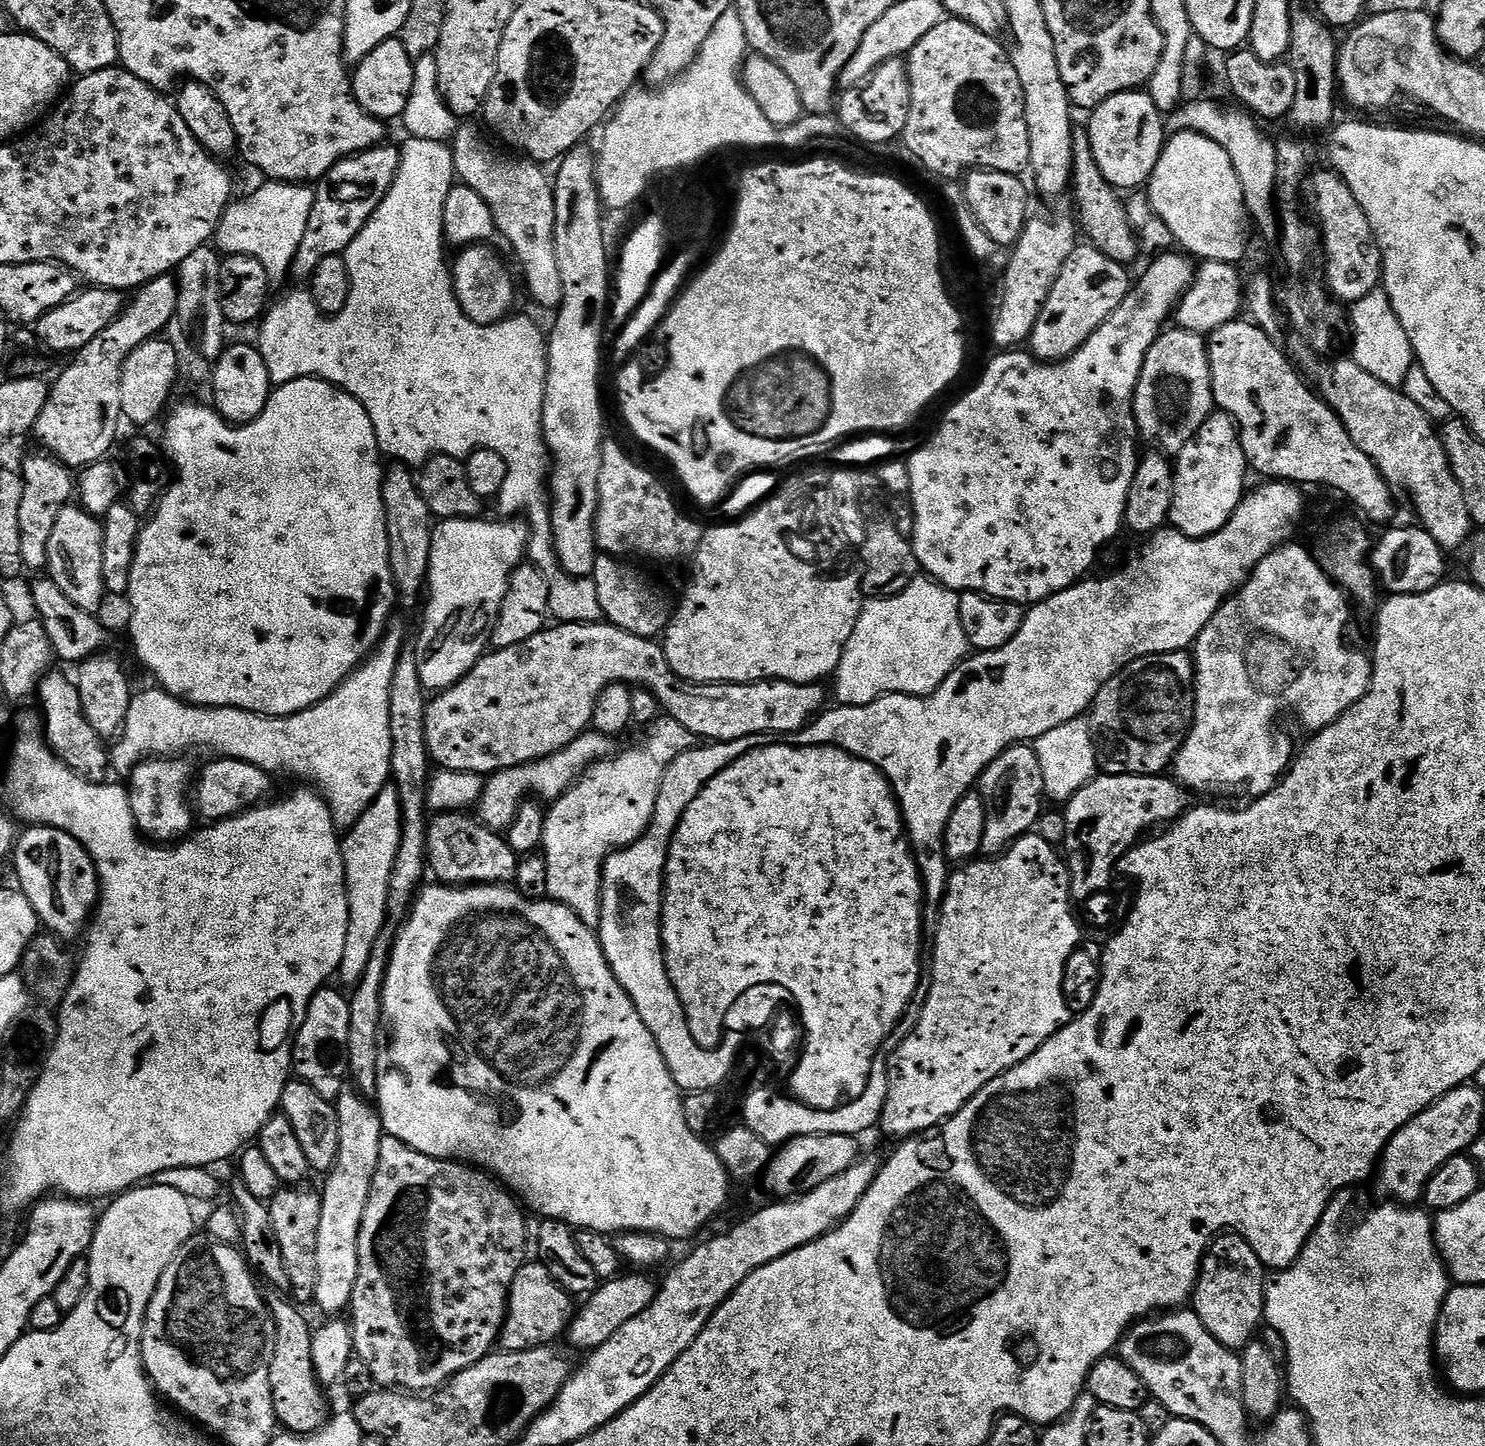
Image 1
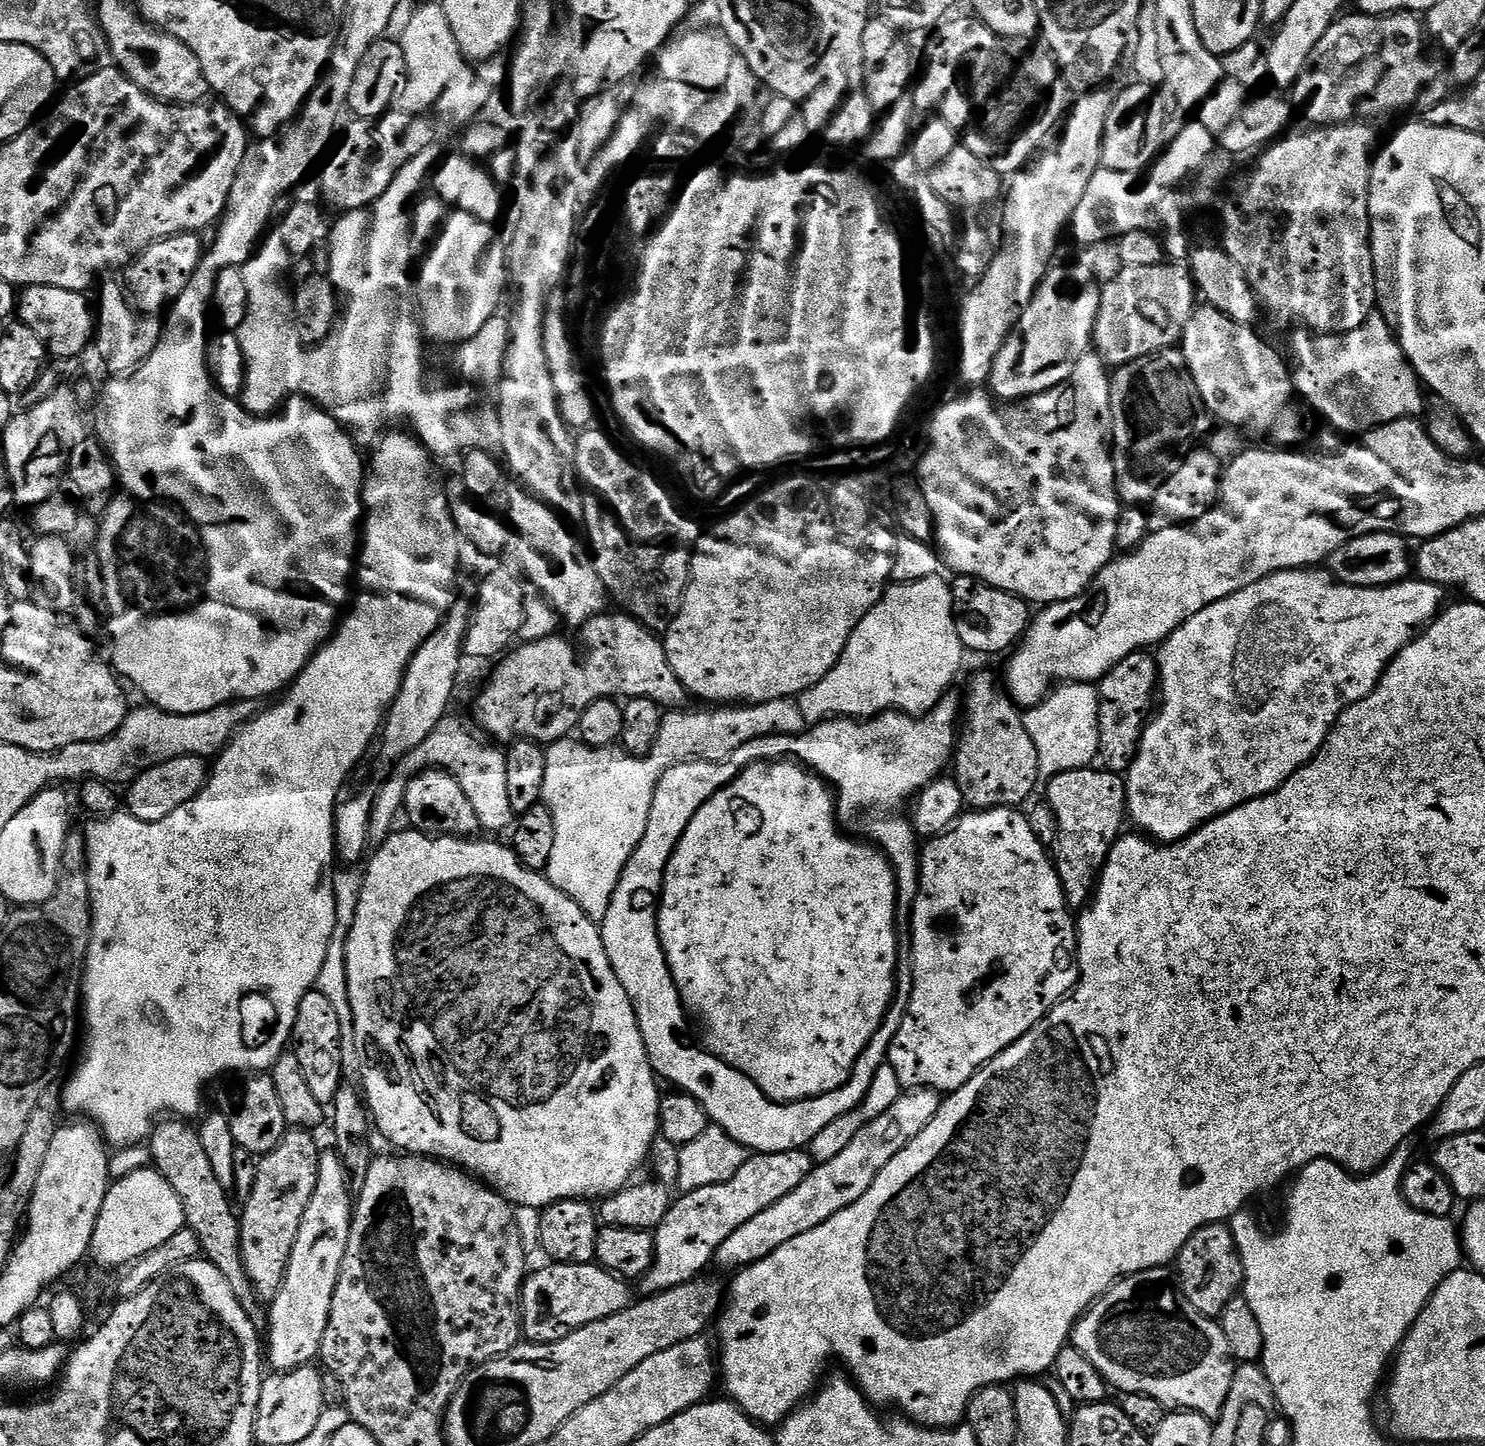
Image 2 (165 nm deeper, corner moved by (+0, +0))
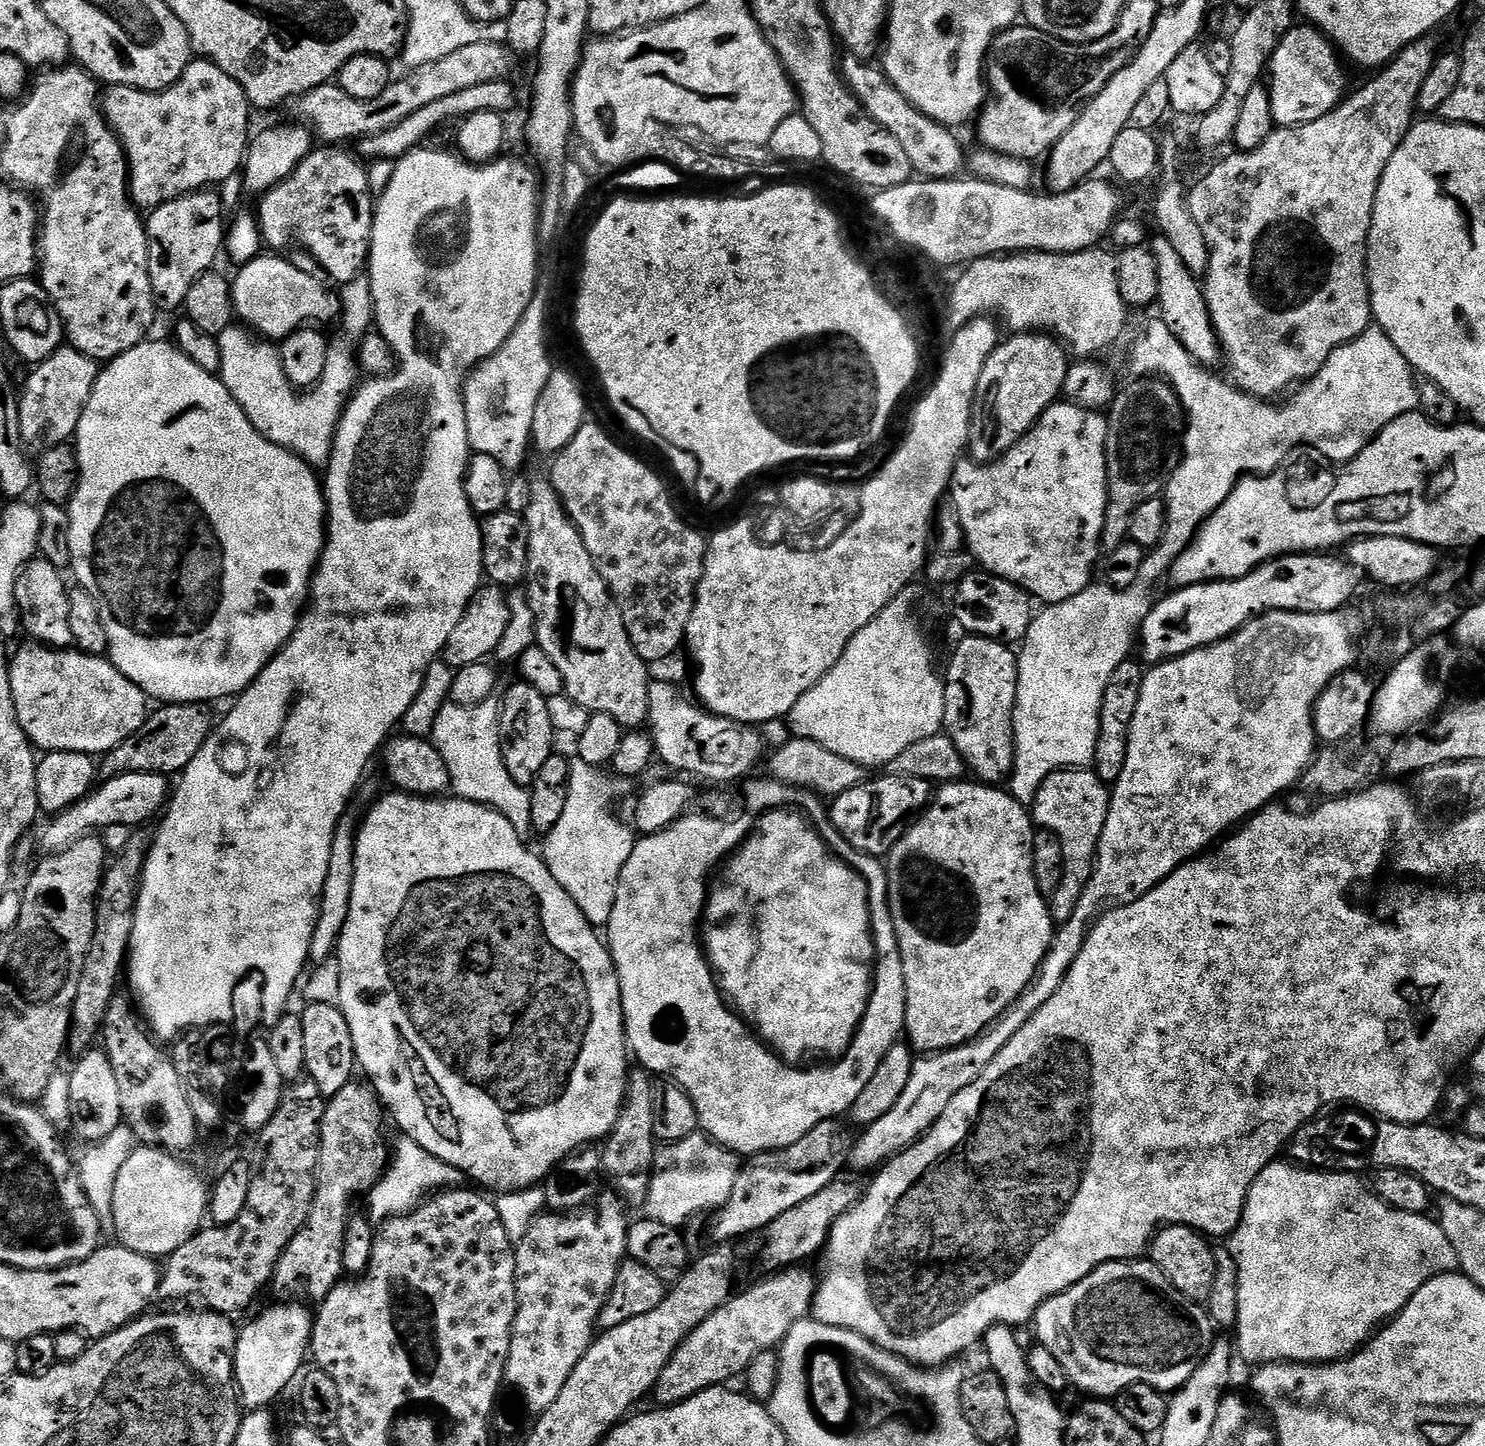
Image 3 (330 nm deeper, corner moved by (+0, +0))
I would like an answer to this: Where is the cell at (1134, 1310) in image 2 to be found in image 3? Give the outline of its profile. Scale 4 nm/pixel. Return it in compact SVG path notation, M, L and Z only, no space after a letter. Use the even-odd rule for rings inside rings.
M1148 1258L1115 1260L1109 1264L1098 1266L1093 1272L1086 1274L1086 1278L1082 1278L1082 1282L1070 1286L1062 1294L1042 1302L1042 1306L1037 1310L1034 1317L1035 1324L1036 1336L1040 1339L1037 1340L1039 1347L1050 1350L1050 1354L1054 1354L1054 1358L1058 1358L1058 1362L1066 1370L1069 1385L1073 1389L1081 1388L1082 1391L1089 1392L1087 1395L1092 1398L1115 1398L1122 1390L1126 1390L1126 1386L1134 1386L1135 1384L1154 1386L1159 1392L1165 1394L1175 1393L1176 1389L1181 1388L1191 1378L1194 1370L1198 1370L1198 1366L1204 1361L1214 1343L1214 1335L1212 1336L1214 1325L1207 1311L1201 1305L1193 1304L1185 1300L1183 1296L1179 1296L1170 1286L1168 1279L1158 1271L1151 1259Z

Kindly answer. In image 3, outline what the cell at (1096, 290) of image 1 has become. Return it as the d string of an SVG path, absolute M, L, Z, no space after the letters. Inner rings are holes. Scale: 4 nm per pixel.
M1021 332L1009 337L1005 344L1004 341L997 343L978 378L968 448L980 462L987 462L1013 448L1035 426L1038 417L1057 403L1064 391L1070 356L1061 341L1051 334L1038 332Z

